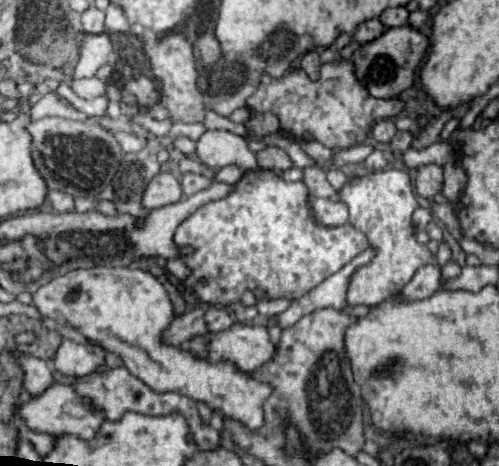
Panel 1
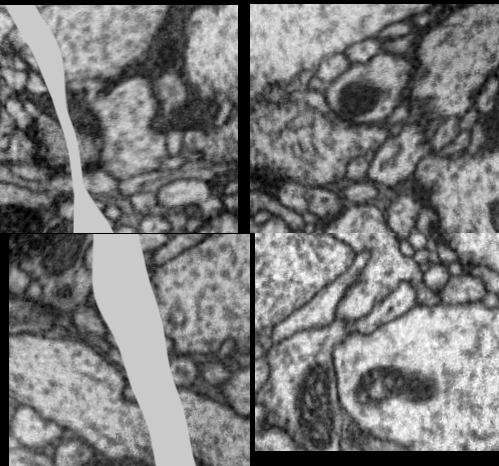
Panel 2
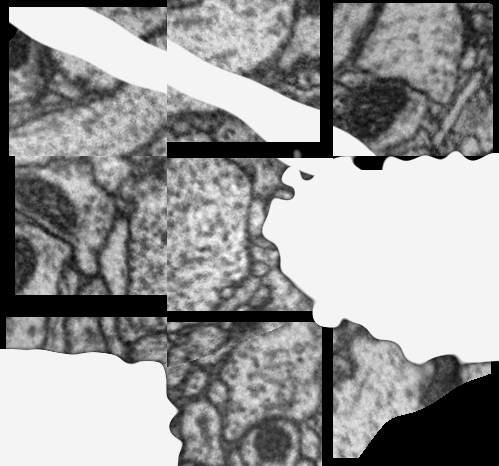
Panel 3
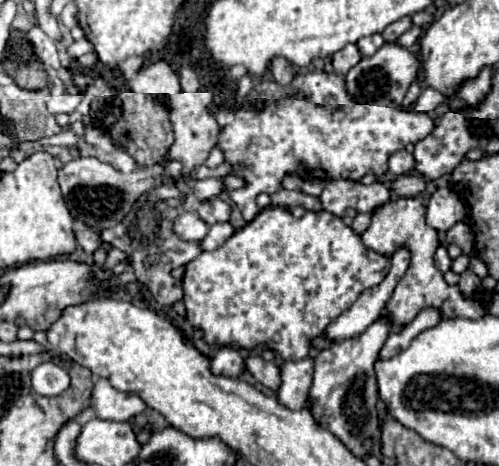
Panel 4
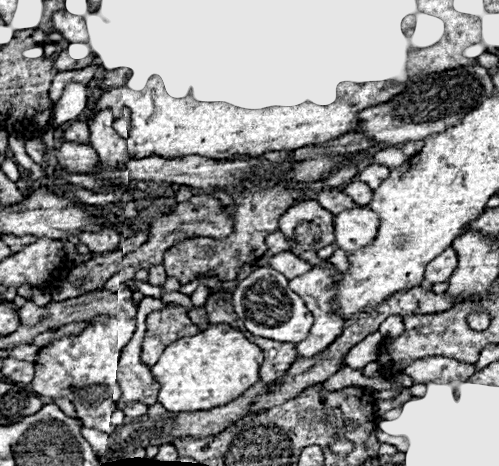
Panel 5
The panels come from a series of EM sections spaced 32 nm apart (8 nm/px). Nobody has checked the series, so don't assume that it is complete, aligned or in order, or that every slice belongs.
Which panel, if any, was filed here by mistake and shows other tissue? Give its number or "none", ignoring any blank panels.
5

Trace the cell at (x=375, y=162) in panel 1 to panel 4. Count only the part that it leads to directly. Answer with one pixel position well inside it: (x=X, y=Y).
(x=407, y=186)

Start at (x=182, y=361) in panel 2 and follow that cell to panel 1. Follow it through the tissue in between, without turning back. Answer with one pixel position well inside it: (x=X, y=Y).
(x=180, y=330)

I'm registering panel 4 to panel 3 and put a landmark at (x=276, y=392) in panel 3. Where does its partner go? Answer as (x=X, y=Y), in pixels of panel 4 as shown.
(x=362, y=118)

